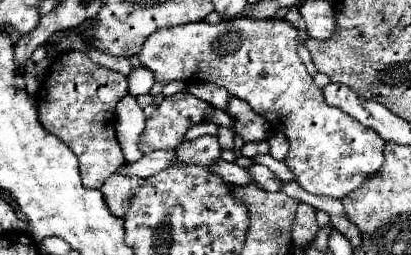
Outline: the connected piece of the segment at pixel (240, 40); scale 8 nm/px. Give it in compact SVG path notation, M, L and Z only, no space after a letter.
M237 18L219 24L193 22L151 34L143 44L139 60L153 72L155 82L163 86L175 80L207 82L223 86L233 96L247 100L249 106L269 122L271 132L283 132L287 136L289 152L285 162L295 172L297 184L311 194L343 198L359 188L371 174L379 172L379 168L383 166L385 142L377 136L377 132L365 128L359 120L353 120L353 116L341 112L341 108L329 106L325 102L321 88L315 86L313 78L309 76L305 64L297 54L297 44L297 28L291 26L287 20Z

